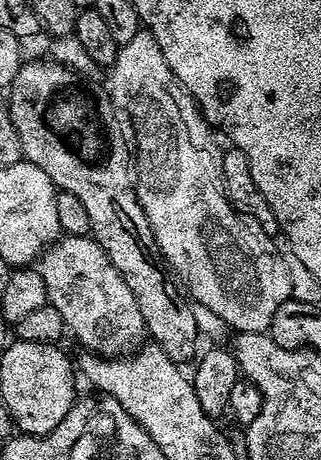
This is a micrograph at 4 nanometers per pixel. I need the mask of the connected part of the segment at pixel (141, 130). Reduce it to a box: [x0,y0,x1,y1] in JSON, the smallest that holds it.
[109,29,292,332]

